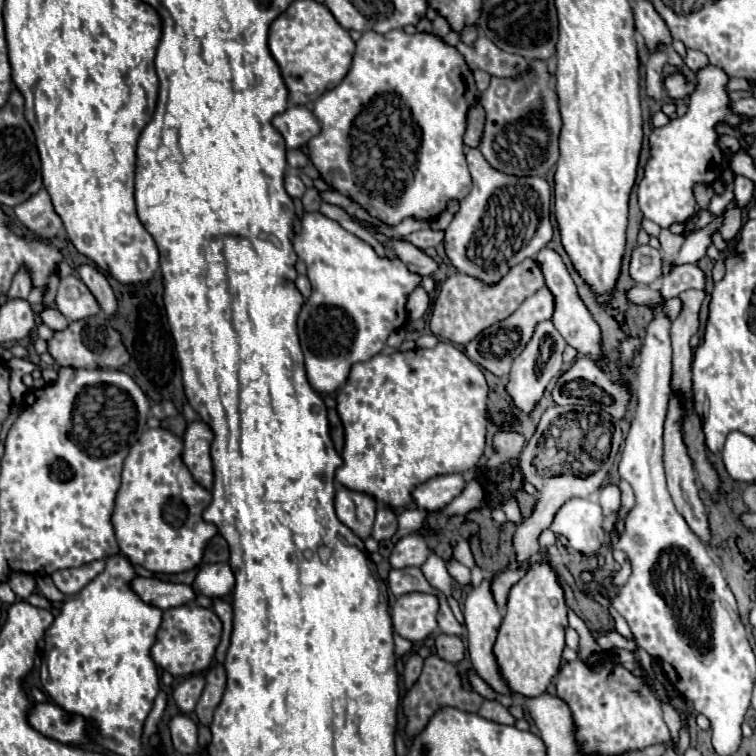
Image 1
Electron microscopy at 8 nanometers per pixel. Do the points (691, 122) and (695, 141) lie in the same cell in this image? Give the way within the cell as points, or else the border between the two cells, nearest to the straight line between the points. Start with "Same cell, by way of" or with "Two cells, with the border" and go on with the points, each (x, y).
Same cell, by way of (697, 132)

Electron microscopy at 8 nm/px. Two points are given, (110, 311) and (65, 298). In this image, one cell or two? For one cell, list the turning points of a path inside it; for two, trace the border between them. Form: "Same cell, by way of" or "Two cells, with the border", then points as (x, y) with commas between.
Two cells, with the border (77, 274), (84, 282), (84, 285), (90, 289), (90, 293), (96, 298), (101, 314)

